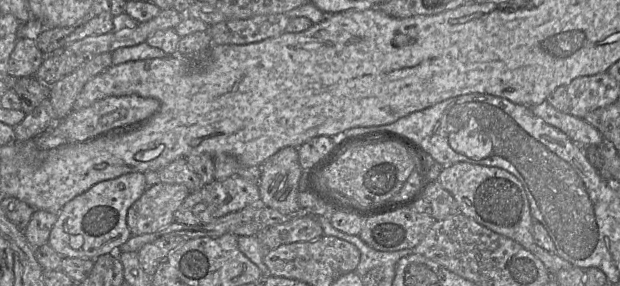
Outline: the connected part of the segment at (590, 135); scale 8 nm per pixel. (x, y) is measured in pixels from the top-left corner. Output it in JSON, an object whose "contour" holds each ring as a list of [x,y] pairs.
{"contour":[[[547,100],[530,109],[535,116],[565,133],[579,146],[599,145],[604,142],[601,133],[587,121],[558,111]]]}

